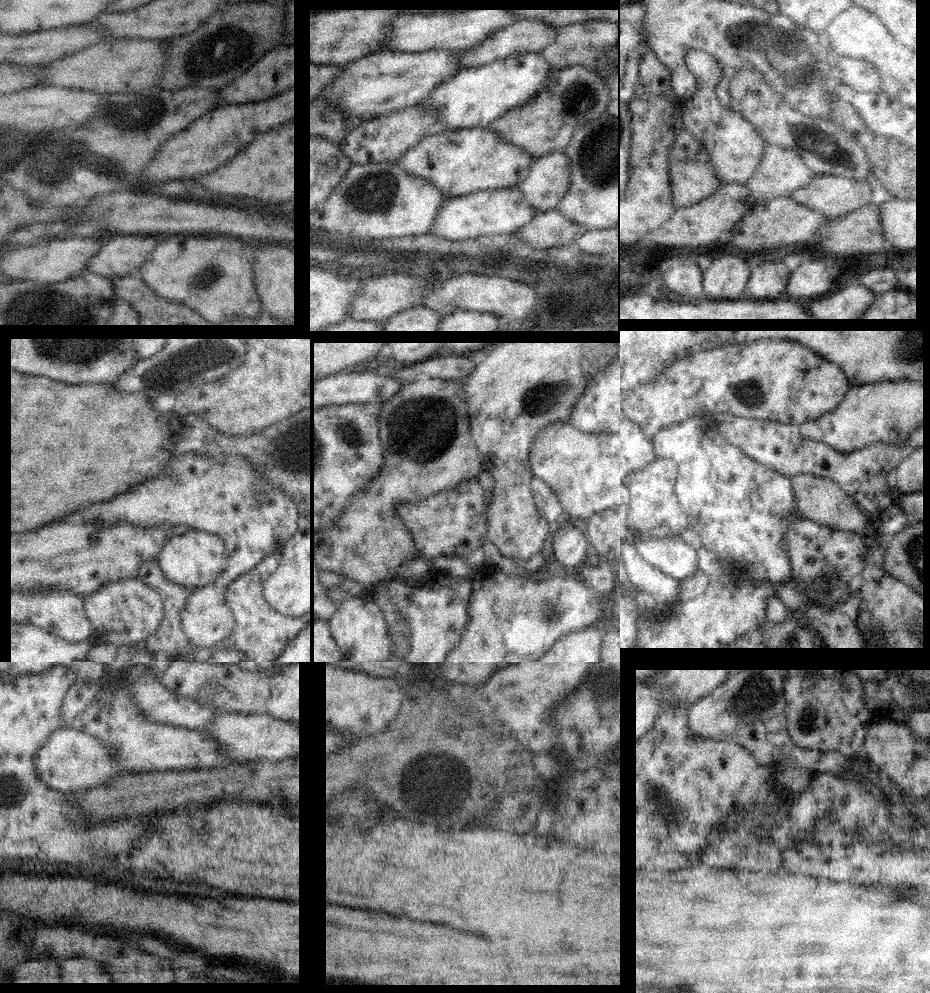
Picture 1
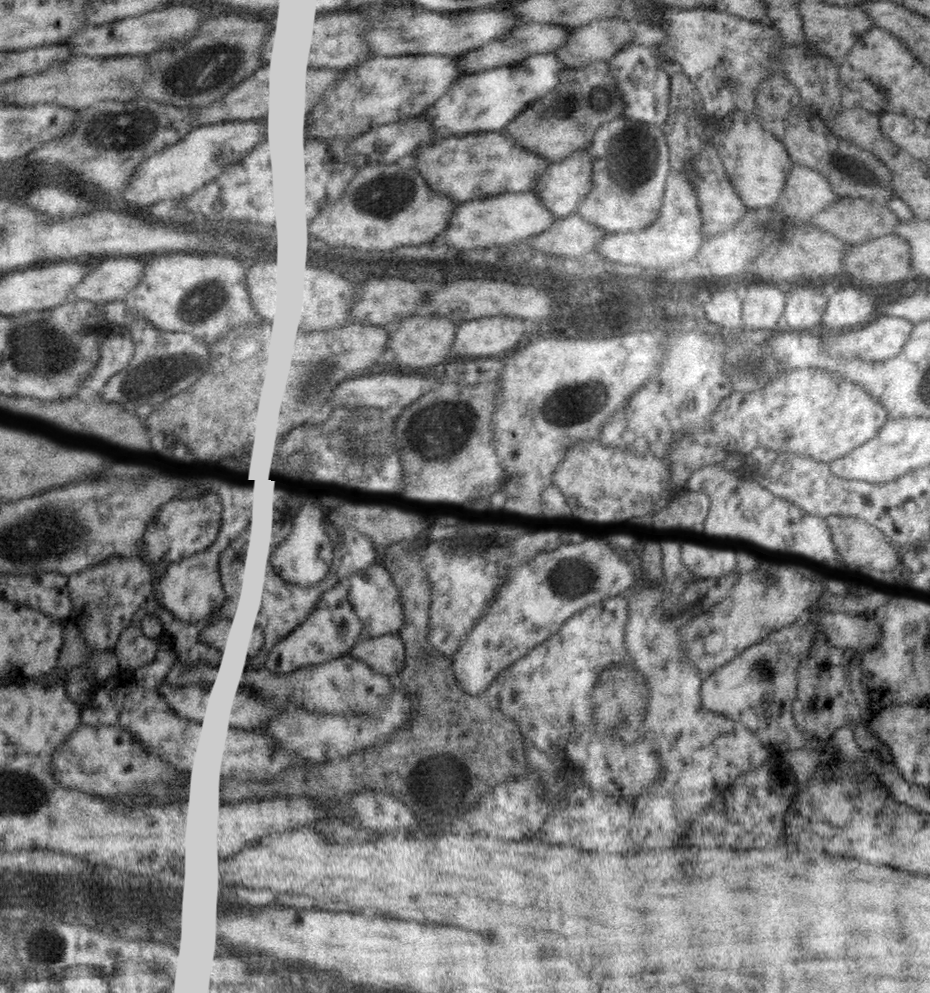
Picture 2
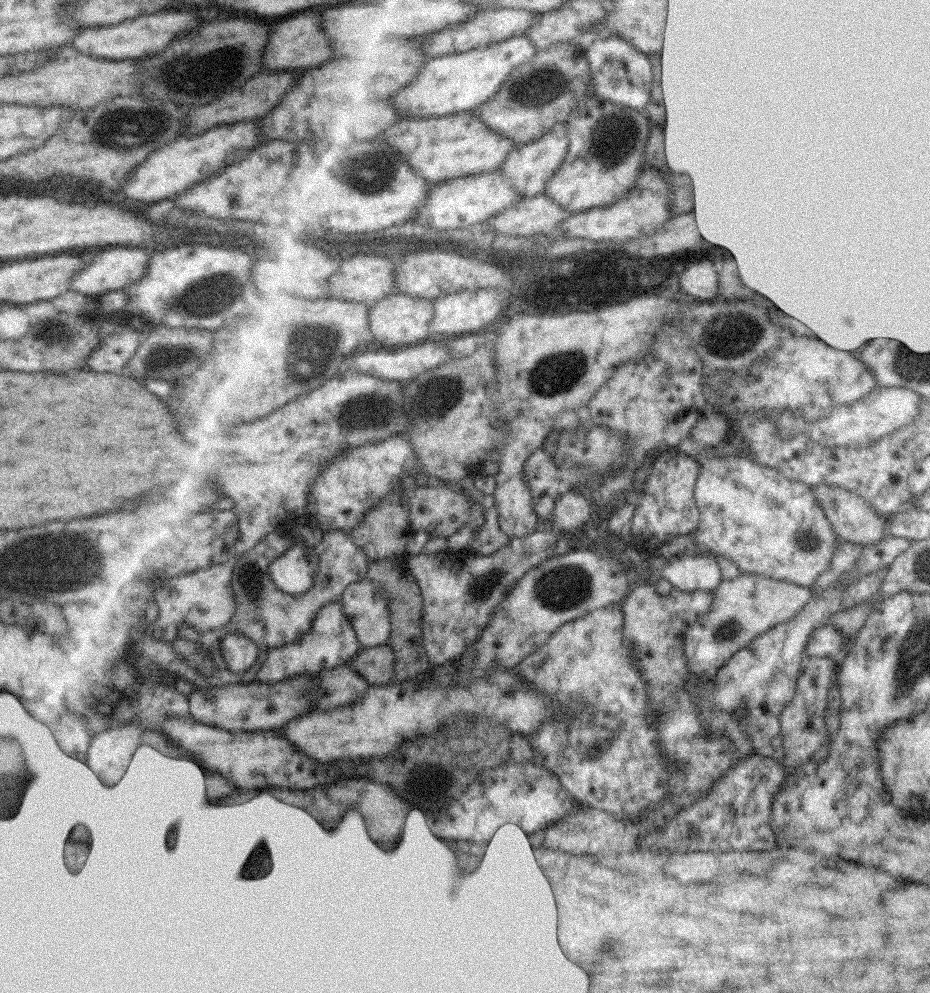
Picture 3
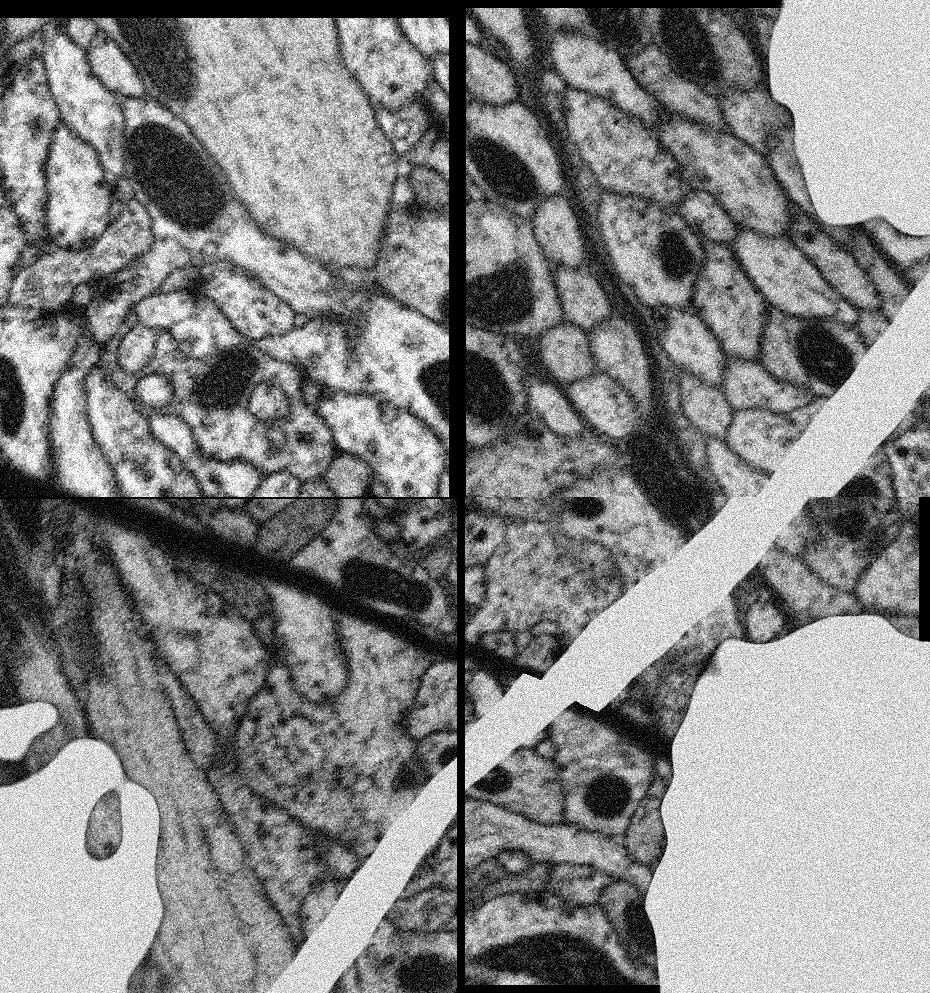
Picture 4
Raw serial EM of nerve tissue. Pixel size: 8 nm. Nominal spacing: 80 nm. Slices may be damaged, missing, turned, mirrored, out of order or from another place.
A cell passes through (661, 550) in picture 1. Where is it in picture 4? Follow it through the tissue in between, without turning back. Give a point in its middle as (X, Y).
(485, 693)

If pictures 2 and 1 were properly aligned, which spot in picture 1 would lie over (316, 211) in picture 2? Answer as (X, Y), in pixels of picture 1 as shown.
(288, 189)

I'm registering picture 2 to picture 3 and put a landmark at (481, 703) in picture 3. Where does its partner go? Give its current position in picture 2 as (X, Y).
(492, 697)

